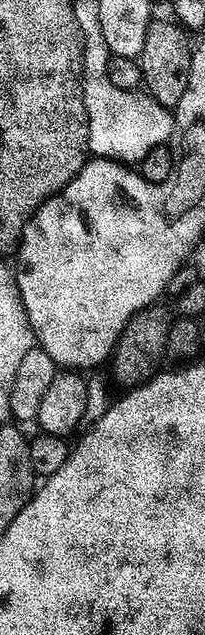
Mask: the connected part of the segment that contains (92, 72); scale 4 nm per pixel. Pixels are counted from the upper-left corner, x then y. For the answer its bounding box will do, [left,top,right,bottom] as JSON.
[81,24,174,164]

